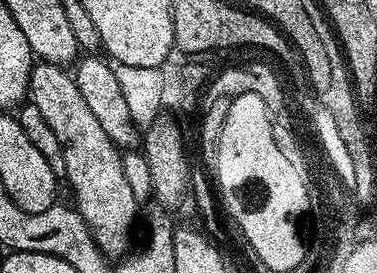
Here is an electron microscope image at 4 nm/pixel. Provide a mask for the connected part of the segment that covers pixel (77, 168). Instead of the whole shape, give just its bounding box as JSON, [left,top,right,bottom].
[28,62,140,257]

